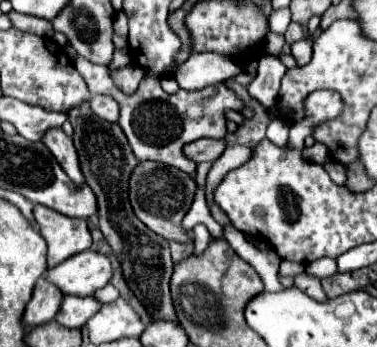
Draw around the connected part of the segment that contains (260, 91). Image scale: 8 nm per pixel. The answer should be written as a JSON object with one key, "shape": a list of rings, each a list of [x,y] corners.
{"shape":[[[263,56],[259,60],[257,78],[253,80],[253,84],[249,84],[251,96],[257,98],[265,108],[271,108],[277,100],[279,82],[285,72],[287,72],[287,68],[277,56]]]}

